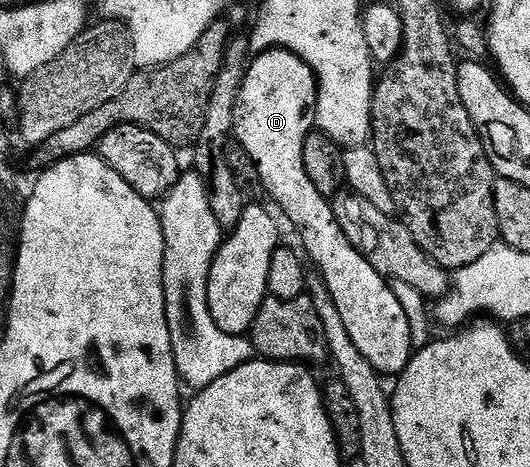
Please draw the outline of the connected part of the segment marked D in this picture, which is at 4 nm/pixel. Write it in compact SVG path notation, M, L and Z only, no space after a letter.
M271 48L267 52L254 55L251 63L245 69L245 77L243 78L243 86L239 90L239 98L237 99L237 109L235 110L235 122L233 123L233 136L235 140L241 143L241 148L247 155L253 159L253 164L257 167L257 176L261 179L263 187L269 191L269 196L275 203L281 207L281 212L297 227L297 232L301 235L301 244L305 247L304 255L307 257L308 263L318 268L320 279L324 280L327 290L331 294L331 298L335 302L335 310L339 310L339 318L343 318L343 326L347 326L347 334L351 334L351 342L355 342L355 350L359 350L359 354L363 354L363 358L367 358L367 362L371 362L371 366L382 377L392 378L400 377L405 371L413 358L415 345L413 343L413 335L411 334L411 322L407 322L407 313L403 310L403 306L399 303L399 298L395 298L393 286L390 281L379 274L379 270L375 270L375 266L371 266L371 262L367 262L367 258L363 258L363 254L359 254L359 250L355 250L355 246L351 246L351 242L347 242L347 234L343 234L343 230L339 226L339 222L333 213L333 206L330 197L319 194L319 190L315 190L315 185L311 183L311 178L307 178L307 170L303 170L303 142L308 138L310 132L315 128L315 109L317 106L317 77L313 75L312 70L307 66L307 62L303 62L293 52L289 52L285 48Z

